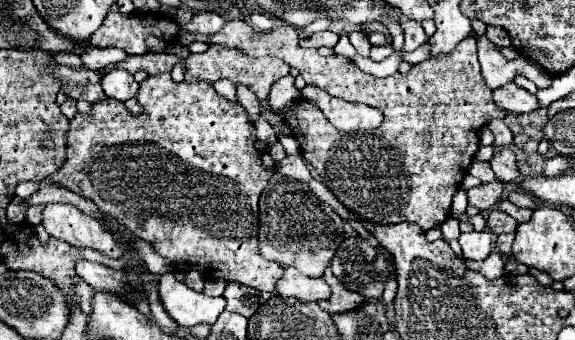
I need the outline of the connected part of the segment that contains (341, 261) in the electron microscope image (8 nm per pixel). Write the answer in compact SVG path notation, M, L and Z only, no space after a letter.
M359 234L355 236L345 236L339 248L335 250L335 256L331 260L331 270L333 274L341 280L341 284L353 292L359 292L365 298L381 298L385 282L389 278L397 278L391 256L385 248L375 248L369 244L367 238L361 238Z

